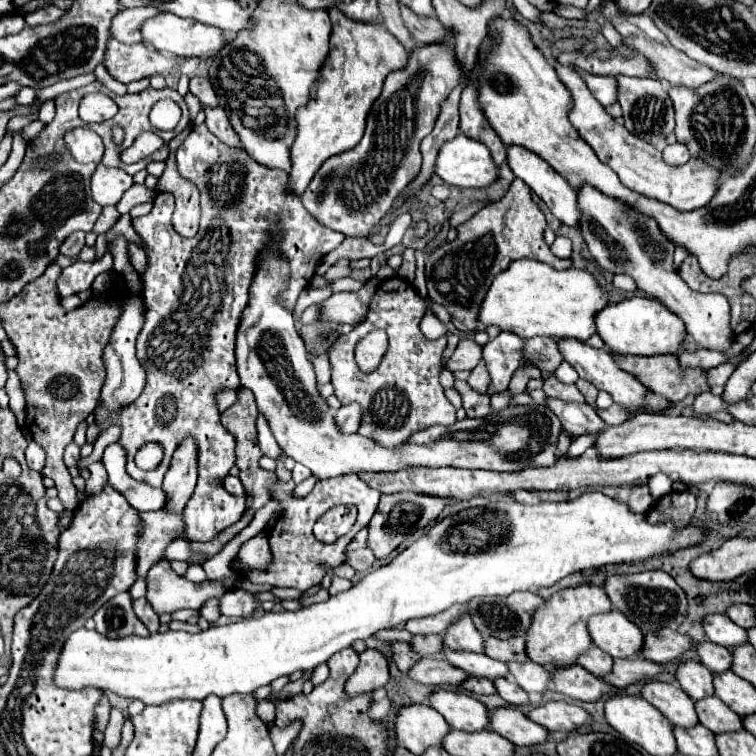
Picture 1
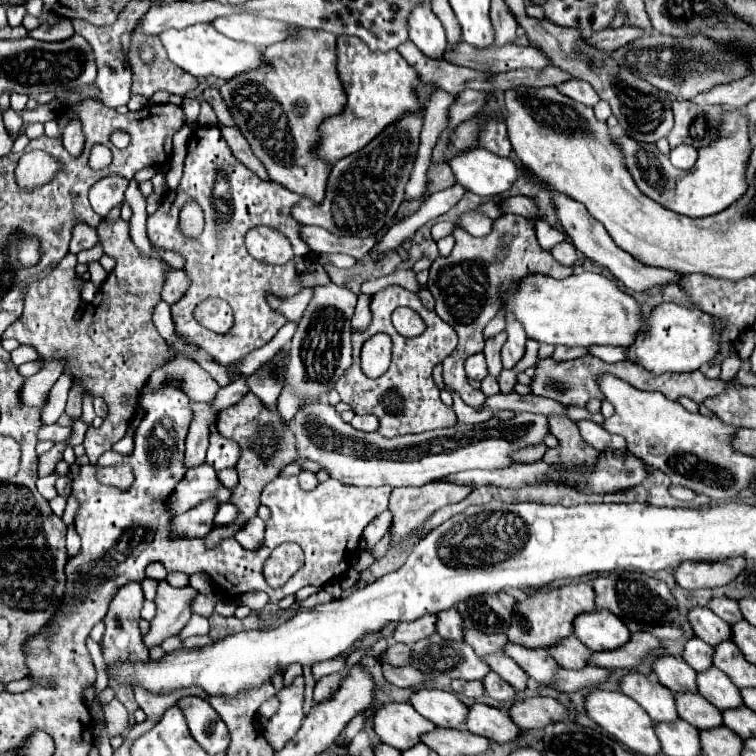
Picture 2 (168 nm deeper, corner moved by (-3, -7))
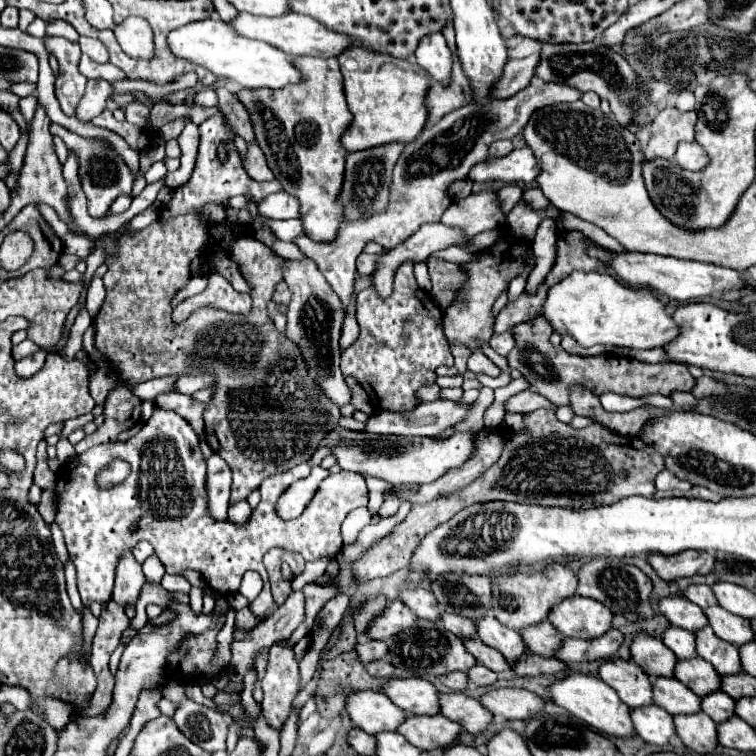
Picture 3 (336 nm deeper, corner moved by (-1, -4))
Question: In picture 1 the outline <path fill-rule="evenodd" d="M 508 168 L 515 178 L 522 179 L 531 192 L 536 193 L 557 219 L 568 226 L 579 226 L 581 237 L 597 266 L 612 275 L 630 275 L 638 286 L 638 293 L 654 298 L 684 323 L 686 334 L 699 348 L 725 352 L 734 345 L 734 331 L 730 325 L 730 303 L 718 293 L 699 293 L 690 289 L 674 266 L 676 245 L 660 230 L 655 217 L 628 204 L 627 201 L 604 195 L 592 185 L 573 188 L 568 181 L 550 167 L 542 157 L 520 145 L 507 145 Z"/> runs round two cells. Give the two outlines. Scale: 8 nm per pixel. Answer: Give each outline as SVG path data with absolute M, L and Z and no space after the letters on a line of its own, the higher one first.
M507 145L507 164L508 168L514 173L515 178L522 179L528 185L531 192L536 193L550 209L557 219L568 226L579 226L580 212L577 209L577 194L575 188L568 184L568 181L558 173L556 169L550 167L542 157L532 153L529 149L520 145Z
M592 185L575 188L577 209L580 212L579 231L597 266L612 275L630 275L638 286L638 293L654 298L684 323L686 334L699 348L725 352L734 345L734 331L730 325L730 303L718 293L699 293L690 289L674 266L676 245L660 230L655 217L628 204L627 201L604 195Z

